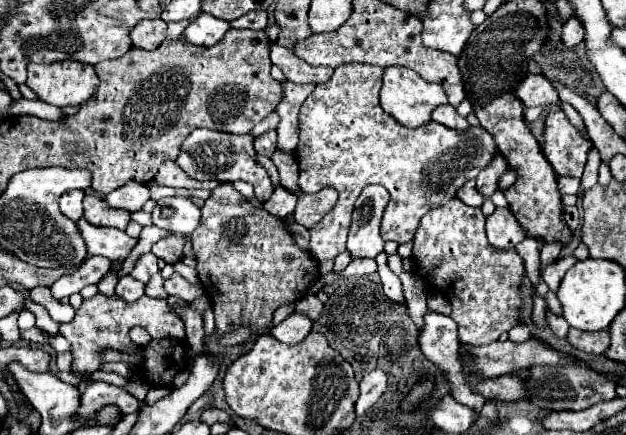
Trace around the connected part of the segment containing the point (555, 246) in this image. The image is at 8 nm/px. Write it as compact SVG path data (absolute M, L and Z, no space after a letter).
M553 241L553 243L547 243L543 249L541 249L541 267L539 267L540 274L545 271L547 265L551 265L553 261L557 261L561 257L561 249L563 245L559 241Z

